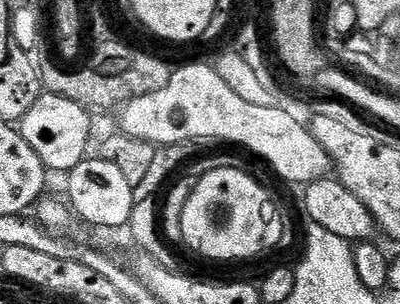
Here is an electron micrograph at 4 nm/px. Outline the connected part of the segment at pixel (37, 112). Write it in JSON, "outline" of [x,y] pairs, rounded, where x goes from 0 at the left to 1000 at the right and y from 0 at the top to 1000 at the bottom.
{"outline":[[[108,303],[70,355],[70,368],[50,405],[50,434],[70,474],[80,474],[80,500],[100,513],[118,563],[155,559],[170,566],[190,553],[205,523],[218,516],[225,480],[228,365],[213,362],[190,329],[160,329],[160,316],[140,316]]]}

